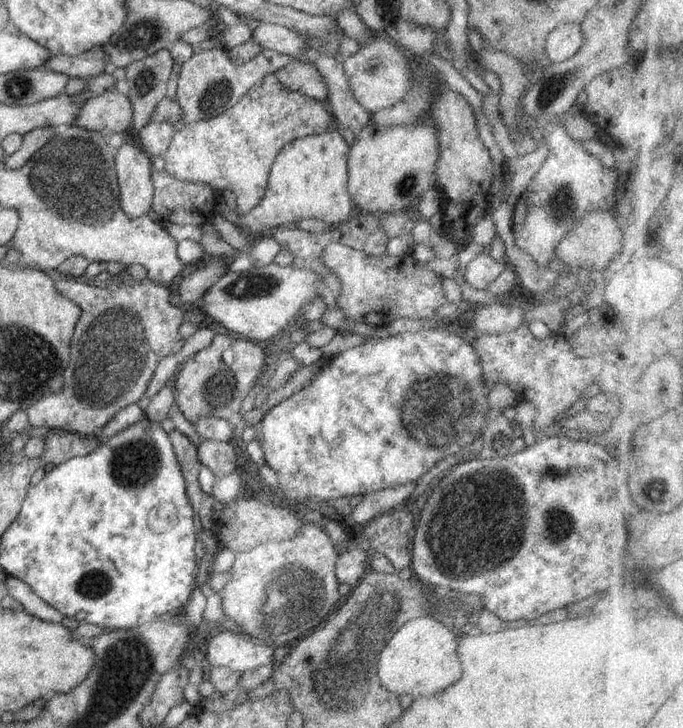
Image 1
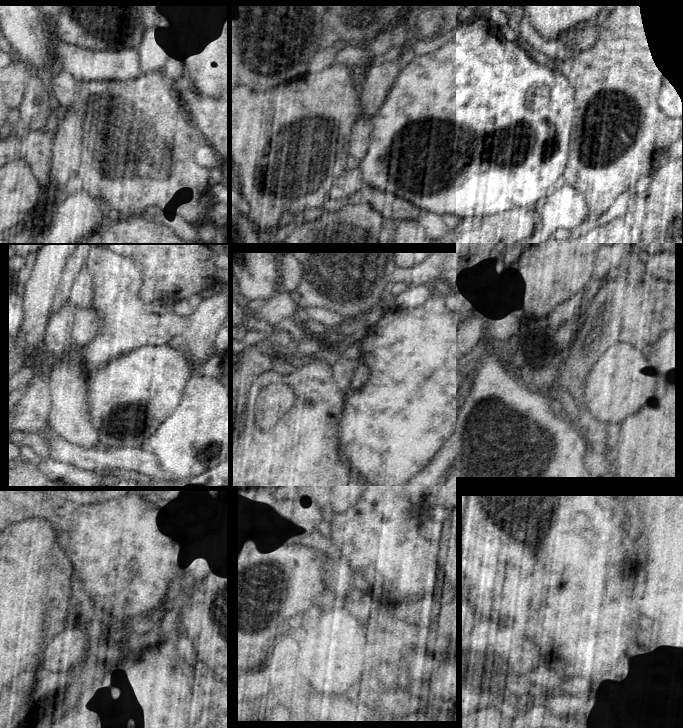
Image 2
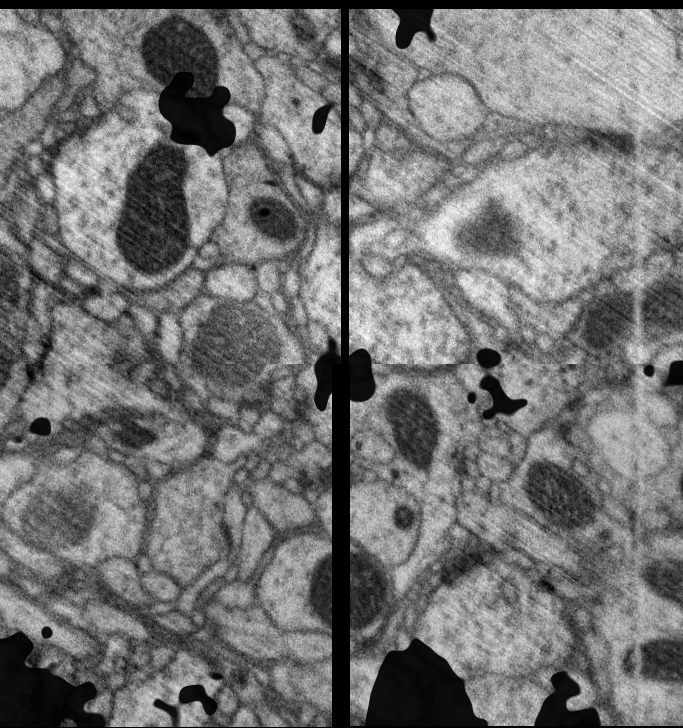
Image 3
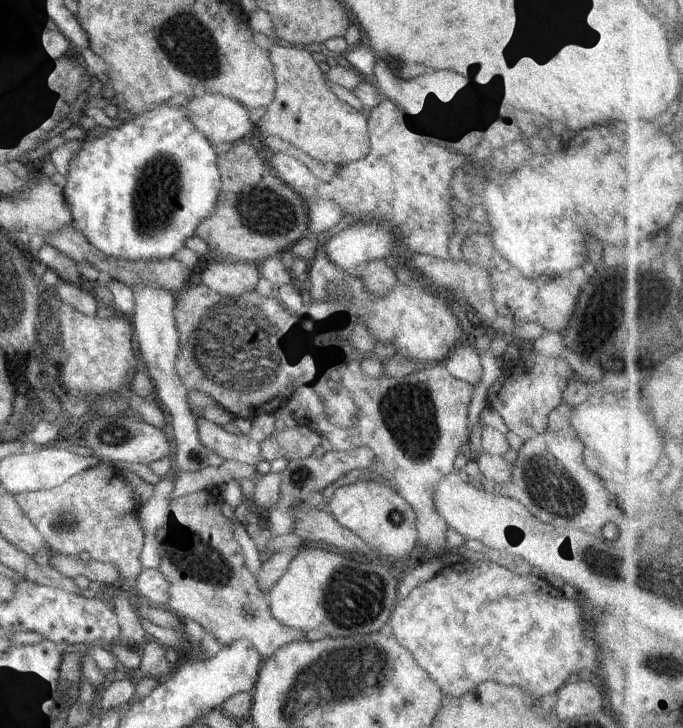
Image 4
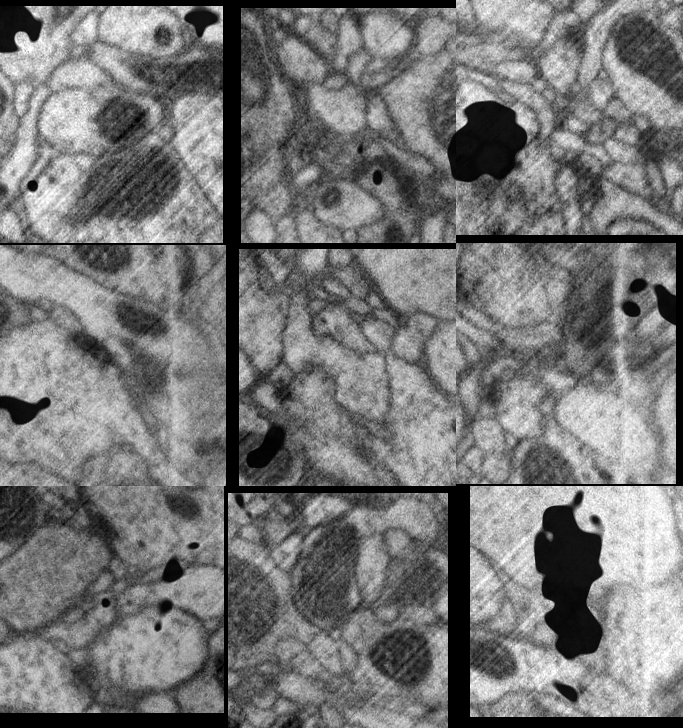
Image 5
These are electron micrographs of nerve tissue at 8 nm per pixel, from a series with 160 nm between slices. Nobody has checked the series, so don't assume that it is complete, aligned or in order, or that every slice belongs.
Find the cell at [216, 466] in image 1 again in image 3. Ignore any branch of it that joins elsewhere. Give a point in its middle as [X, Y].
[236, 283]

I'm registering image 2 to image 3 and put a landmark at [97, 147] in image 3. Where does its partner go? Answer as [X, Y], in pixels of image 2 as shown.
[502, 79]

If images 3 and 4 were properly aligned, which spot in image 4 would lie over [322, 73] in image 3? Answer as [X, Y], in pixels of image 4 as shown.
[323, 64]

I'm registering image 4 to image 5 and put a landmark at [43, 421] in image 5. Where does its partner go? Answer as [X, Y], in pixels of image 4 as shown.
[501, 661]

